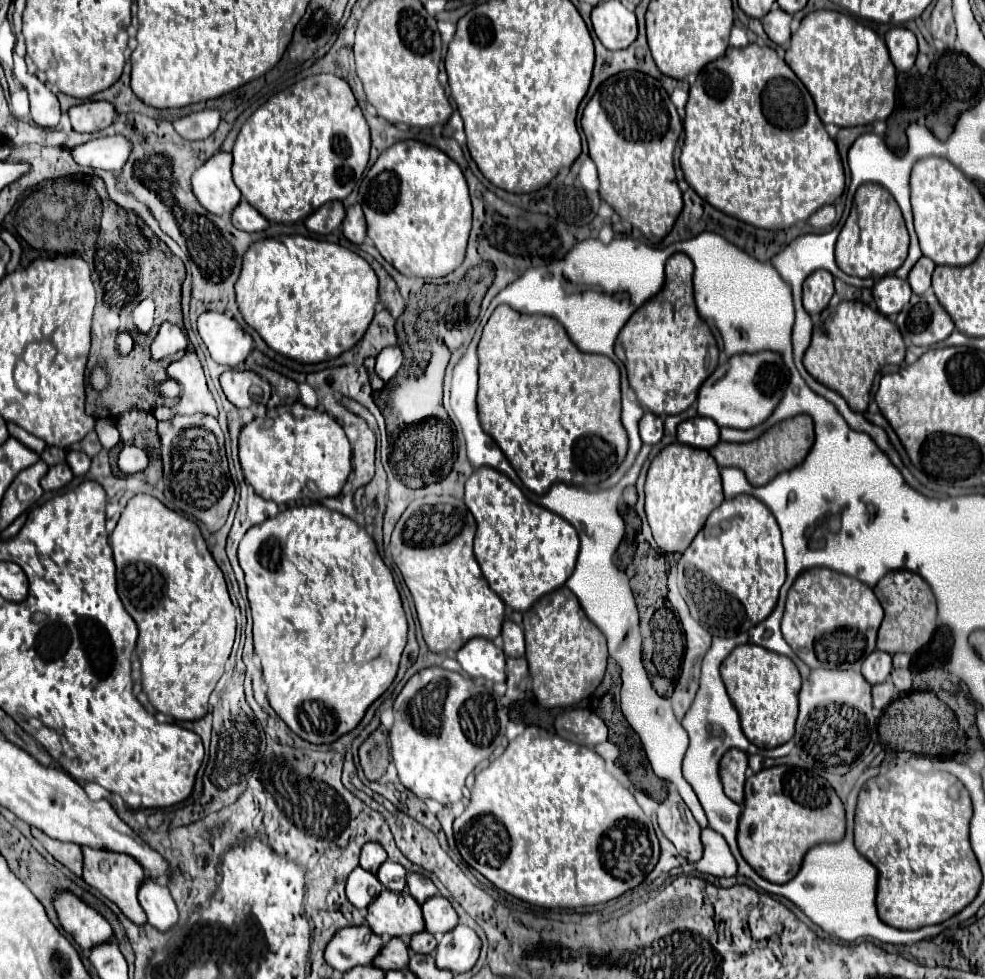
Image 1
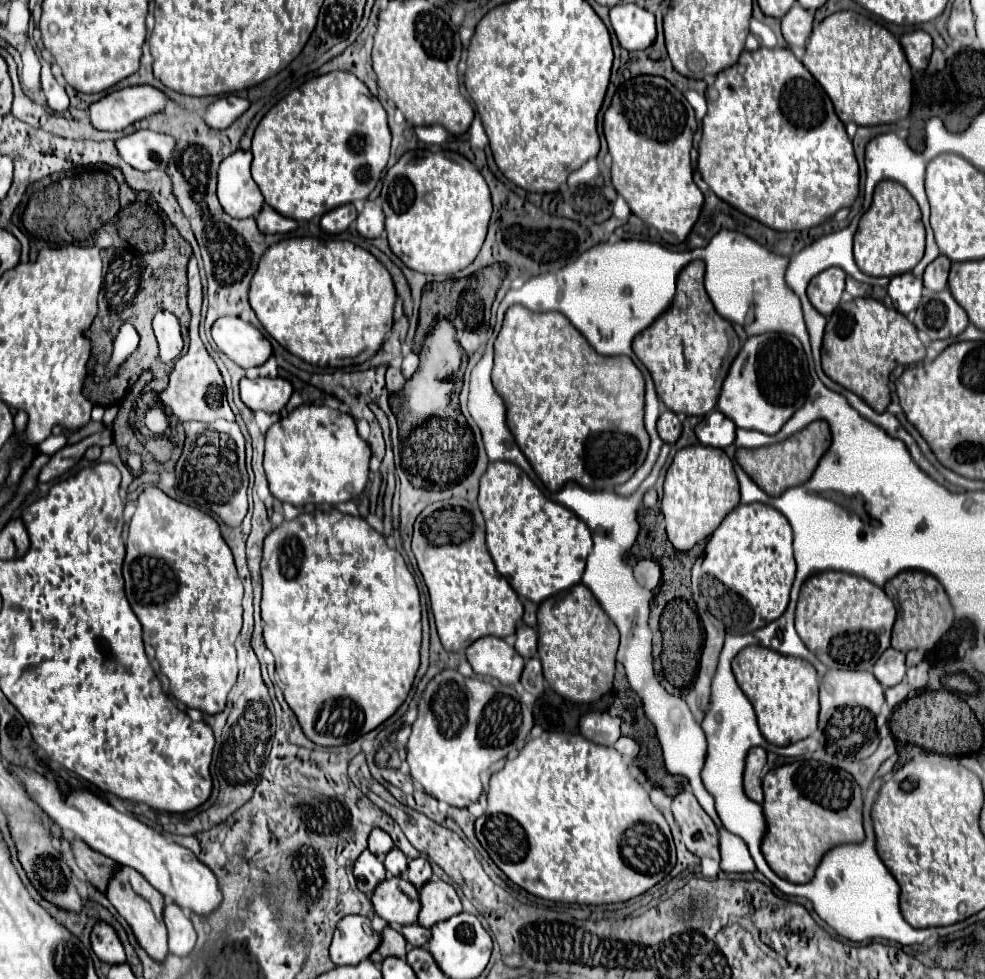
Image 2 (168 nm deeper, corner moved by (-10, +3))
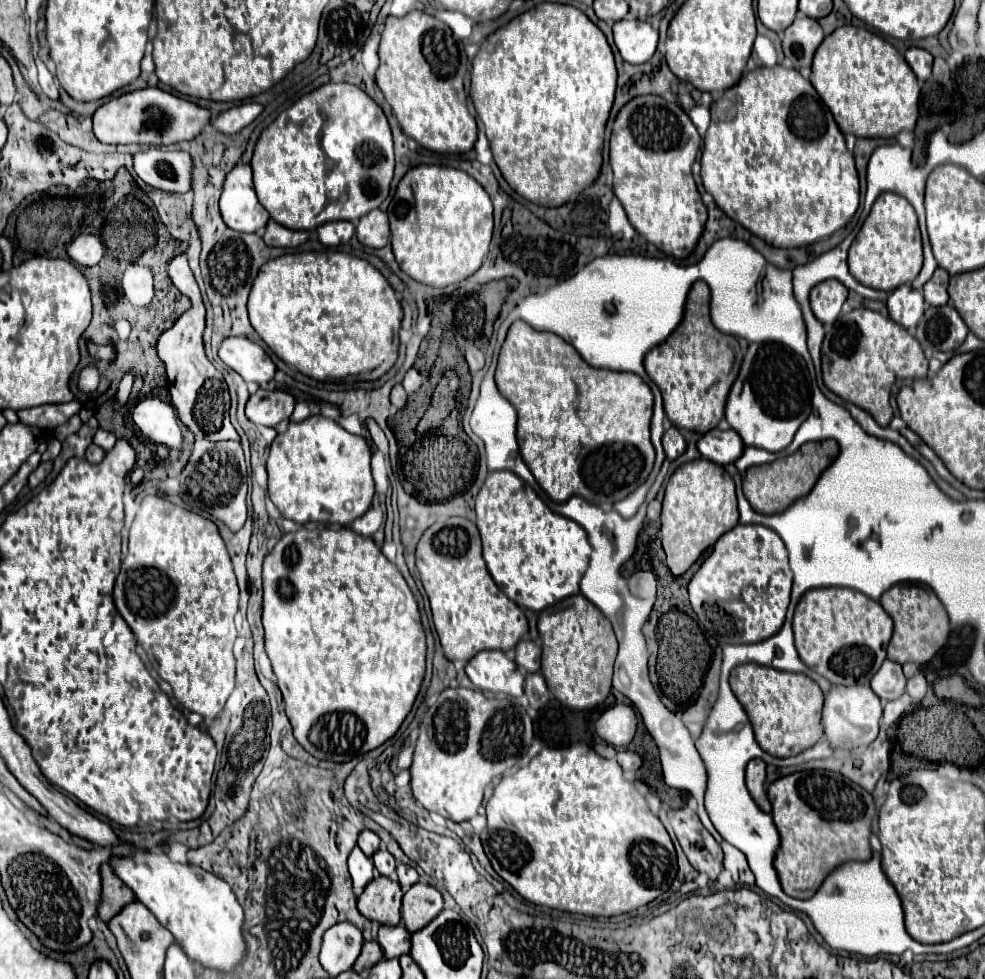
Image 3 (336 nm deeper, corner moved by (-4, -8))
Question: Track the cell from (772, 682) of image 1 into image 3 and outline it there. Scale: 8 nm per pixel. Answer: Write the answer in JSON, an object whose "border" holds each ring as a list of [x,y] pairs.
{"border":[[[744,663],[732,669],[730,687],[736,699],[746,709],[754,727],[756,741],[766,753],[774,757],[792,757],[810,749],[822,739],[824,693],[804,673],[786,673],[756,663],[748,663],[748,665]]]}

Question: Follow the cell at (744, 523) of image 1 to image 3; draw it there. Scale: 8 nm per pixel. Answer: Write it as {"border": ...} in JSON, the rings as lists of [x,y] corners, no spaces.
{"border":[[[736,525],[716,541],[710,557],[690,579],[688,593],[702,631],[726,645],[758,643],[776,635],[786,617],[790,587],[792,571],[782,539],[762,525]]]}

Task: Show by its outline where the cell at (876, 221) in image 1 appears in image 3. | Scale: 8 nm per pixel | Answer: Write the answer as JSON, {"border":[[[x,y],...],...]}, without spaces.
{"border":[[[882,193],[872,205],[858,237],[848,251],[850,273],[868,287],[882,291],[894,291],[904,283],[912,283],[922,269],[922,239],[918,229],[918,217],[912,205],[896,193]]]}

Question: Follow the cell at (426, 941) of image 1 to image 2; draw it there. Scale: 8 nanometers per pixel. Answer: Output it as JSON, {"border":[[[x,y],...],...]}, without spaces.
{"border":[[[414,924],[414,926],[404,926],[402,928],[402,934],[408,942],[408,948],[416,948],[416,946],[426,946],[432,938],[430,930],[428,928],[422,928],[420,924]]]}

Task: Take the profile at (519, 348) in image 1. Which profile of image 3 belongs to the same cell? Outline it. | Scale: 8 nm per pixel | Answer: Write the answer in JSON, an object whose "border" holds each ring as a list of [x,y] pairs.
{"border":[[[514,321],[498,357],[496,383],[518,411],[518,443],[522,457],[540,487],[554,501],[564,503],[578,495],[598,507],[610,507],[612,503],[628,497],[648,479],[656,459],[656,451],[650,441],[654,395],[636,373],[616,373],[610,369],[590,367],[562,337],[536,331],[524,321]]]}

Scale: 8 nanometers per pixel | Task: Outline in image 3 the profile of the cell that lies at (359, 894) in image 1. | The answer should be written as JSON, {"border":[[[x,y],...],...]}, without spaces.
{"border":[[[356,845],[348,857],[348,869],[350,869],[350,875],[352,875],[352,881],[354,881],[354,893],[356,897],[364,891],[366,883],[370,883],[370,879],[374,879],[374,865],[372,865],[372,859],[366,857],[362,853],[362,849]]]}

